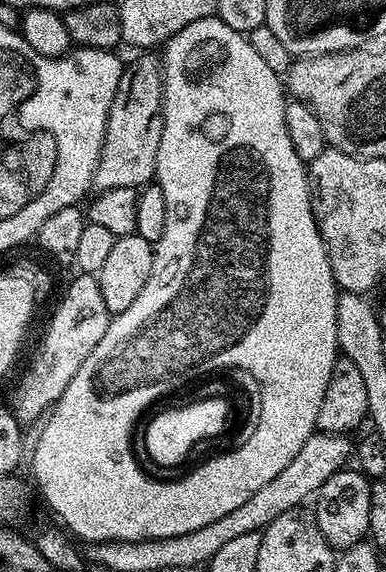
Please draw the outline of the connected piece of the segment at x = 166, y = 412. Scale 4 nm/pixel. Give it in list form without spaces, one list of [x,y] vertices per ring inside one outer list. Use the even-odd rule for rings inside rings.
[[[213,16],[213,17],[210,17],[210,18],[203,18],[203,19],[202,19],[202,20],[194,20],[194,24],[186,24],[186,28],[182,28],[182,29],[181,29],[181,30],[179,30],[179,32],[178,32],[178,33],[176,33],[176,34],[175,34],[175,35],[174,35],[174,36],[173,36],[173,37],[172,37],[172,38],[169,38],[169,39],[168,39],[168,41],[167,41],[167,42],[165,42],[165,43],[164,43],[164,45],[163,45],[163,47],[162,47],[162,65],[163,65],[163,68],[164,68],[164,123],[163,123],[163,124],[162,124],[162,144],[158,144],[158,160],[157,160],[157,161],[156,161],[156,177],[155,177],[155,179],[154,179],[154,182],[155,182],[155,185],[158,185],[158,186],[160,186],[160,187],[161,187],[161,188],[162,188],[162,196],[163,196],[163,197],[164,197],[164,199],[165,199],[165,200],[166,200],[166,228],[162,228],[162,236],[161,236],[161,237],[160,237],[160,238],[159,238],[159,240],[157,240],[157,241],[156,241],[156,242],[155,242],[155,243],[154,243],[154,249],[153,249],[153,252],[152,252],[152,255],[153,255],[153,256],[154,256],[154,264],[153,264],[153,265],[152,265],[152,267],[151,267],[151,268],[150,268],[150,280],[146,280],[146,288],[142,288],[142,292],[138,292],[138,297],[137,297],[137,298],[135,298],[135,300],[134,300],[134,304],[130,304],[130,308],[126,308],[126,312],[122,312],[122,313],[121,313],[121,314],[118,314],[118,315],[115,315],[115,317],[113,317],[113,318],[112,318],[112,319],[111,319],[111,321],[109,321],[109,324],[108,324],[108,327],[107,327],[107,328],[106,328],[106,336],[102,336],[102,340],[98,340],[98,348],[94,348],[94,352],[90,352],[90,356],[86,356],[86,364],[82,364],[82,368],[78,368],[78,376],[74,376],[74,380],[70,380],[70,385],[68,385],[68,386],[67,386],[67,387],[66,387],[66,392],[62,392],[62,396],[61,396],[61,397],[60,397],[60,399],[58,399],[58,401],[57,401],[57,402],[56,402],[56,404],[55,404],[55,406],[53,406],[53,407],[52,407],[52,409],[51,409],[51,411],[50,411],[50,413],[49,413],[49,414],[48,414],[48,415],[47,415],[47,417],[45,417],[45,418],[44,418],[44,419],[43,419],[43,422],[42,422],[42,425],[41,425],[41,426],[40,426],[40,435],[39,435],[39,436],[38,436],[38,448],[34,448],[34,452],[33,452],[33,453],[32,453],[32,454],[31,454],[31,455],[30,455],[30,462],[32,462],[32,474],[33,474],[33,476],[34,476],[34,477],[36,477],[36,486],[37,486],[37,487],[36,487],[36,486],[35,486],[35,489],[36,489],[36,490],[37,490],[37,491],[38,491],[38,494],[39,494],[39,490],[38,490],[38,489],[40,489],[40,494],[41,494],[41,496],[42,496],[42,497],[44,497],[44,498],[45,498],[45,500],[46,500],[46,501],[48,501],[48,506],[49,506],[49,508],[50,508],[50,509],[52,509],[52,510],[53,510],[53,512],[54,512],[54,513],[56,513],[56,514],[57,514],[57,516],[58,516],[58,517],[60,517],[60,518],[61,518],[61,520],[62,520],[62,521],[64,521],[64,522],[65,522],[65,524],[64,524],[64,523],[63,523],[63,525],[64,525],[64,526],[65,526],[65,527],[67,527],[67,529],[68,529],[68,530],[69,530],[69,531],[71,531],[71,533],[72,533],[72,534],[73,534],[73,535],[75,535],[75,537],[76,537],[76,538],[77,538],[77,539],[79,539],[79,541],[80,541],[80,542],[81,542],[81,543],[83,543],[83,542],[82,542],[82,541],[84,541],[84,544],[95,544],[95,543],[98,543],[98,542],[145,542],[145,541],[146,541],[146,540],[154,540],[154,539],[155,539],[155,538],[169,538],[169,537],[170,537],[170,536],[183,536],[183,535],[185,535],[185,533],[186,533],[186,532],[194,532],[194,528],[206,528],[206,524],[211,524],[211,523],[212,523],[212,521],[214,521],[214,520],[218,520],[218,519],[219,519],[219,518],[221,518],[221,516],[226,516],[226,515],[227,515],[227,514],[228,514],[228,513],[230,513],[230,511],[231,511],[231,510],[233,510],[233,509],[234,509],[234,508],[242,508],[242,504],[246,504],[246,500],[250,500],[250,496],[254,496],[254,492],[258,492],[258,488],[262,488],[262,487],[263,487],[263,486],[265,486],[265,484],[270,484],[270,480],[274,480],[274,476],[278,476],[278,472],[282,472],[282,468],[286,468],[286,464],[290,464],[290,460],[294,460],[294,456],[298,456],[298,452],[299,452],[299,451],[300,451],[300,449],[301,449],[301,448],[302,448],[302,444],[306,444],[306,440],[310,440],[310,436],[311,436],[311,435],[312,435],[312,434],[315,434],[315,433],[317,433],[317,429],[316,429],[316,421],[317,421],[317,420],[318,420],[318,408],[322,408],[322,396],[326,396],[326,384],[330,384],[330,372],[334,372],[334,364],[335,364],[335,363],[336,363],[336,359],[337,359],[337,357],[338,357],[338,351],[339,351],[339,349],[340,349],[340,345],[339,345],[339,344],[338,344],[338,287],[337,287],[337,285],[336,285],[336,281],[335,281],[335,280],[334,280],[334,272],[333,272],[333,271],[332,271],[332,269],[331,269],[331,268],[330,268],[330,256],[329,256],[329,255],[328,255],[328,253],[327,253],[327,252],[326,252],[326,248],[325,248],[325,247],[324,247],[324,241],[323,241],[323,240],[322,240],[322,236],[321,236],[321,235],[320,235],[320,229],[319,229],[319,228],[318,228],[318,224],[317,224],[317,223],[316,223],[316,212],[315,212],[315,209],[314,209],[314,199],[313,199],[313,196],[312,196],[312,188],[311,188],[311,185],[310,185],[310,179],[309,179],[309,176],[308,176],[308,171],[307,171],[307,169],[306,169],[306,164],[305,164],[305,162],[304,162],[304,161],[303,161],[303,160],[302,160],[302,159],[301,159],[301,158],[300,158],[300,157],[299,157],[299,156],[298,156],[298,152],[294,152],[294,144],[290,144],[290,136],[289,136],[289,134],[287,134],[287,132],[286,132],[286,120],[285,120],[285,119],[284,119],[284,117],[285,117],[285,116],[286,116],[286,108],[285,108],[285,107],[284,107],[284,104],[285,104],[285,101],[286,101],[286,86],[285,86],[285,83],[284,83],[284,82],[283,82],[283,81],[282,81],[282,78],[281,78],[281,75],[278,75],[278,74],[276,74],[276,73],[275,73],[275,72],[274,72],[274,68],[270,68],[270,67],[269,67],[269,66],[268,66],[268,65],[267,65],[267,64],[265,64],[265,62],[263,62],[263,61],[262,61],[262,60],[261,60],[261,58],[260,58],[260,57],[259,57],[259,56],[258,56],[258,52],[254,52],[254,48],[250,48],[250,44],[249,44],[249,43],[248,43],[248,40],[247,40],[247,37],[245,37],[245,35],[243,35],[243,34],[240,34],[240,33],[238,33],[238,32],[237,32],[237,30],[235,30],[235,29],[234,29],[234,28],[230,28],[230,24],[226,24],[226,23],[225,23],[225,22],[224,22],[224,21],[222,21],[222,20],[221,20],[221,19],[220,19],[220,17],[218,17],[218,16]],[[199,374],[208,374],[208,375],[206,375],[206,376],[205,376],[205,378],[200,378],[200,379],[198,379],[198,380],[197,380],[197,382],[192,382],[192,383],[190,383],[190,384],[189,384],[189,386],[188,386],[188,387],[186,387],[186,388],[185,388],[185,390],[180,390],[180,391],[178,391],[178,392],[177,392],[177,394],[172,394],[172,395],[170,395],[170,396],[169,396],[169,398],[164,398],[164,399],[162,399],[162,400],[161,400],[161,402],[160,402],[160,403],[158,403],[158,404],[157,404],[157,406],[156,406],[156,407],[154,407],[154,408],[153,408],[153,410],[148,410],[148,411],[146,411],[146,412],[145,412],[145,414],[144,414],[144,419],[142,419],[142,420],[141,420],[141,422],[140,422],[140,427],[138,427],[138,428],[137,428],[137,430],[136,430],[136,458],[135,458],[135,456],[134,456],[134,455],[132,455],[132,429],[134,429],[134,428],[135,428],[135,426],[136,426],[136,421],[138,421],[138,420],[139,420],[139,418],[140,418],[140,413],[142,413],[142,412],[143,412],[143,410],[144,410],[144,409],[146,409],[146,408],[147,408],[147,406],[148,406],[148,405],[150,405],[150,404],[151,404],[151,402],[156,402],[156,401],[158,401],[158,400],[159,400],[159,398],[160,398],[160,397],[162,397],[162,396],[163,396],[163,394],[168,394],[168,393],[170,393],[170,392],[171,392],[171,390],[172,390],[172,389],[174,389],[174,388],[175,388],[175,386],[180,386],[180,385],[182,385],[182,384],[183,384],[183,382],[184,382],[184,381],[186,381],[186,380],[187,380],[187,378],[196,378],[196,377],[198,377],[198,376],[199,376]],[[251,430],[252,430],[252,435],[250,435],[250,436],[249,436],[249,438],[248,438],[248,439],[246,439],[246,440],[245,440],[245,442],[244,442],[244,443],[242,443],[242,444],[241,444],[241,446],[240,446],[240,447],[238,447],[238,448],[237,448],[237,450],[232,450],[232,449],[234,449],[234,448],[235,448],[235,446],[236,446],[236,434],[248,434],[248,433],[250,433],[250,432],[251,432]],[[56,438],[57,438],[57,440],[58,440],[58,441],[60,441],[60,442],[68,442],[68,441],[70,441],[70,440],[71,440],[71,438],[72,438],[72,446],[56,446]],[[204,457],[208,457],[208,458],[212,458],[212,459],[210,459],[210,460],[209,460],[209,462],[204,462],[204,463],[202,463],[202,464],[201,464],[201,466],[200,466],[200,467],[198,467],[198,468],[197,468],[197,470],[192,470],[192,469],[194,469],[194,468],[195,468],[195,466],[196,466],[196,465],[198,465],[198,464],[199,464],[199,462],[200,462],[200,461],[202,461],[202,460],[203,460],[203,458],[204,458]],[[139,465],[140,465],[140,466],[141,466],[141,468],[142,468],[142,469],[144,469],[144,470],[145,470],[145,472],[146,472],[146,473],[148,473],[148,474],[149,474],[149,476],[150,476],[150,477],[152,477],[152,478],[156,478],[156,477],[158,477],[158,476],[159,476],[159,474],[160,474],[160,473],[162,473],[162,472],[163,472],[163,470],[164,470],[164,466],[165,466],[165,470],[164,470],[164,474],[165,474],[165,476],[166,476],[166,477],[168,477],[168,478],[172,478],[172,477],[174,477],[174,476],[175,476],[175,474],[184,474],[184,473],[186,473],[186,472],[187,472],[187,470],[192,470],[192,471],[190,471],[190,472],[189,472],[189,474],[188,474],[188,475],[186,475],[186,476],[185,476],[185,478],[180,478],[180,479],[178,479],[178,480],[177,480],[177,482],[155,482],[155,480],[154,480],[154,479],[152,479],[152,478],[147,478],[147,476],[146,476],[146,475],[144,475],[144,474],[143,474],[143,472],[142,472],[142,471],[140,471],[140,466],[139,466]]]

